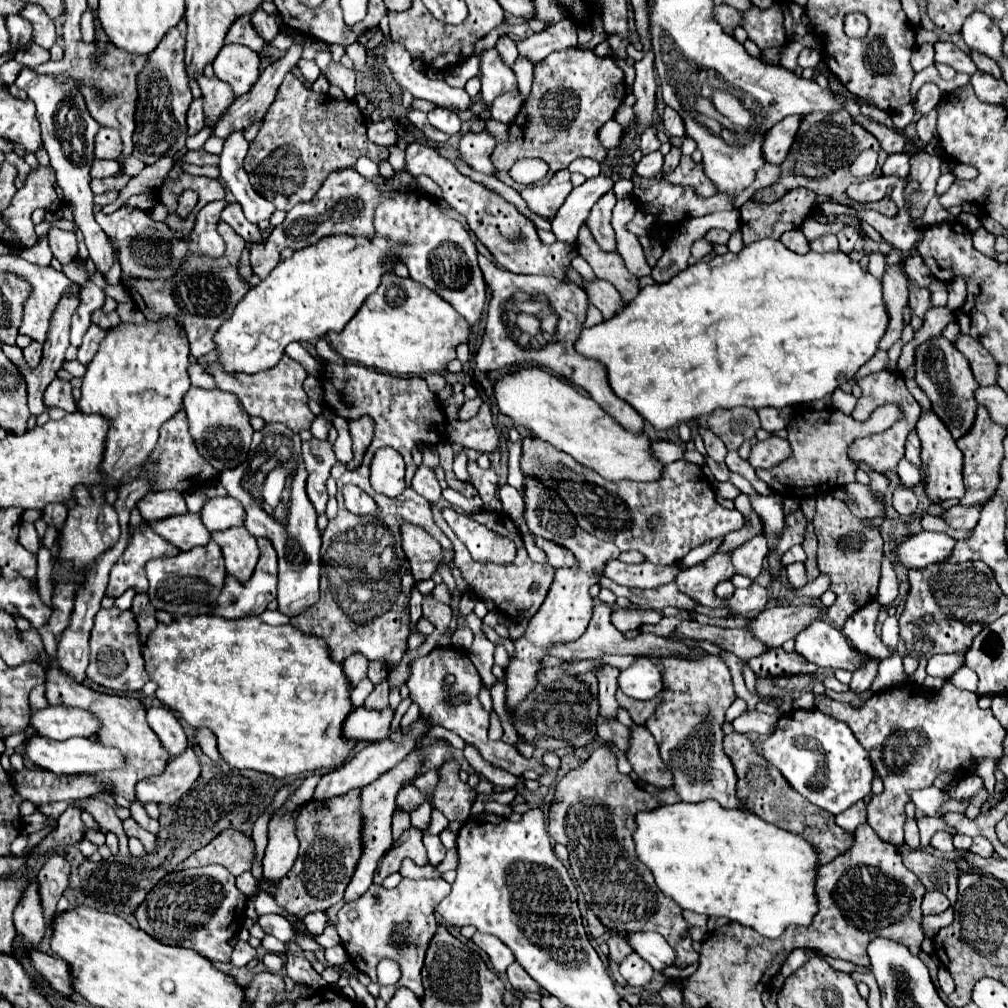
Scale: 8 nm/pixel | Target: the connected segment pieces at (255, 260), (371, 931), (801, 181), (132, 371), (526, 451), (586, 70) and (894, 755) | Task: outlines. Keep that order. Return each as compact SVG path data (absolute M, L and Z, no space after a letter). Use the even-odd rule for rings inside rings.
M346 168L342 172L332 172L326 184L322 184L318 194L314 196L314 200L306 204L298 204L298 208L292 208L286 214L286 220L270 232L266 244L252 244L250 248L252 272L264 280L278 266L280 252L284 248L300 250L316 244L326 236L348 234L348 236L364 236L370 240L374 236L372 216L376 202L378 202L378 194L374 192L374 184L370 184L370 180L364 180L364 176L360 176L356 170Z
M402 878L400 884L392 890L372 884L360 900L352 902L352 908L360 912L360 918L356 922L348 922L346 918L348 906L342 906L338 910L334 926L338 930L338 936L342 938L342 946L346 948L350 962L358 970L372 972L372 968L376 968L376 964L382 958L394 958L400 964L402 978L398 980L398 984L380 988L380 998L384 998L386 1002L402 986L410 988L416 996L422 996L420 970L424 964L424 954L426 954L430 936L434 936L438 926L434 918L434 904L446 898L448 892L450 892L450 884L444 882L442 878L436 878L436 880Z
M816 112L804 116L792 148L784 158L784 162L780 164L780 178L772 186L756 192L752 198L756 202L772 204L794 188L808 188L814 194L830 196L832 202L854 206L854 202L848 200L846 196L846 188L852 182L856 182L856 178L850 174L850 164L856 158L856 154L866 148L878 152L878 164L884 164L884 160L888 158L888 154L882 152L878 140L874 140L874 136L870 136L870 132L866 132L864 128L858 128L858 124L850 120L848 112L834 112L834 116L822 116L822 112Z
M162 318L156 322L146 320L144 324L120 322L118 326L112 326L108 330L106 338L100 342L94 360L88 364L78 408L86 414L102 414L112 420L102 462L102 470L106 472L110 482L120 482L120 478L130 468L144 464L148 460L150 452L158 442L160 426L182 408L182 398L190 390L188 366L190 366L188 336L186 330L174 318Z
M528 436L524 438L520 464L524 474L536 476L560 494L586 532L614 542L620 550L638 550L652 564L674 564L692 548L744 526L738 510L726 510L714 500L714 490L706 484L700 466L684 458L668 464L656 482L608 482L590 468L582 468L572 456L556 450L552 444ZM652 518L658 518L660 524L654 526Z
M580 48L552 52L550 56L546 56L546 60L534 64L530 96L522 104L518 116L512 120L512 126L520 134L510 134L510 142L502 146L498 144L490 156L496 168L496 178L522 192L524 184L514 182L508 174L512 164L520 158L540 158L550 166L548 174L542 180L534 182L538 186L546 184L558 170L568 168L576 158L586 156L596 162L604 162L608 150L600 144L598 130L602 128L602 124L614 118L624 98L624 72L610 56L598 58L592 50Z
M946 682L944 688L938 692L930 692L930 690L916 686L916 684L892 686L884 692L878 692L878 696L872 696L866 702L866 708L862 708L862 710L850 708L848 704L830 700L826 696L816 696L816 698L818 698L816 706L822 712L832 714L836 720L846 722L850 726L850 730L854 732L856 740L870 752L872 764L884 782L884 792L878 796L872 796L872 800L868 804L868 824L884 842L890 842L894 846L904 844L902 826L906 822L904 804L910 800L908 790L932 786L934 778L942 770L956 770L958 776L966 776L970 766L974 766L984 756L992 756L992 758L1004 756L1002 742L1006 738L1006 732L1000 726L1000 722L994 718L992 710L978 708L978 696L974 692L964 690L964 688L956 688L952 682Z

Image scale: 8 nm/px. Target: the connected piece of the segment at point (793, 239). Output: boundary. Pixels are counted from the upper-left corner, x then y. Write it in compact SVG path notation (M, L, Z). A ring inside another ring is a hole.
M790 230L790 232L784 232L782 236L780 236L780 242L786 246L786 248L790 248L790 250L794 250L794 252L798 252L798 254L806 254L806 252L810 252L810 246L808 246L808 240L804 238L804 234L802 234L802 230Z

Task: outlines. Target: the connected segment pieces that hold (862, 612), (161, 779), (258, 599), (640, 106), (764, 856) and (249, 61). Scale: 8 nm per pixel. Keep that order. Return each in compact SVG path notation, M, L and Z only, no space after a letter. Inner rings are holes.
M876 600L868 602L866 606L856 610L846 620L842 632L858 650L866 652L872 658L884 660L884 658L892 656L892 650L874 632L874 624L876 624L876 618L878 618L878 608L880 608L880 604Z
M192 746L186 748L186 752L182 752L174 760L170 760L170 764L166 766L166 772L162 772L162 776L146 778L136 786L136 798L138 800L132 802L132 806L130 806L132 818L144 830L158 834L158 820L152 820L146 814L144 804L146 802L174 804L198 780L200 770L202 770L202 766L200 766L198 756L194 754L194 748Z
M258 538L258 548L260 548L260 560L256 564L256 570L248 578L248 582L240 582L232 576L226 576L224 588L220 596L210 604L214 608L214 614L222 618L246 618L246 616L258 616L266 610L266 606L276 598L276 584L278 584L278 558L272 542L268 538Z
M652 48L644 52L644 58L634 64L636 68L636 82L634 82L634 112L638 116L636 126L654 126L652 122L652 112L656 106L656 74L654 74L654 52Z
M706 800L706 802L698 802L698 804L678 802L678 804L672 804L672 806L656 808L654 812L640 812L636 816L636 824L638 824L638 828L634 832L634 842L636 842L638 858L652 870L658 888L666 896L674 898L674 902L680 908L686 908L686 910L692 910L692 912L698 912L698 914L706 914L706 916L726 916L726 918L730 918L734 922L740 922L742 926L750 926L750 928L758 930L766 938L778 938L788 926L810 926L812 924L812 918L818 912L818 898L816 898L818 850L808 840L804 840L802 836L786 832L782 828L776 828L774 824L768 824L762 818L758 818L754 812L748 812L748 810L726 810L714 800Z
M228 44L224 46L216 60L214 60L214 72L220 80L228 82L236 96L242 96L250 92L250 88L260 78L260 58L256 52L252 52L246 46L240 44Z

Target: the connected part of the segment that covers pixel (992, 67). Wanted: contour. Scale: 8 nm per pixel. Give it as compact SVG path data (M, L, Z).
M972 50L972 52L970 52L970 58L972 58L972 62L978 66L980 72L988 72L988 74L992 74L992 76L1002 78L1002 72L1000 72L998 64L994 64L994 60L990 60L988 56L984 56L984 54Z

